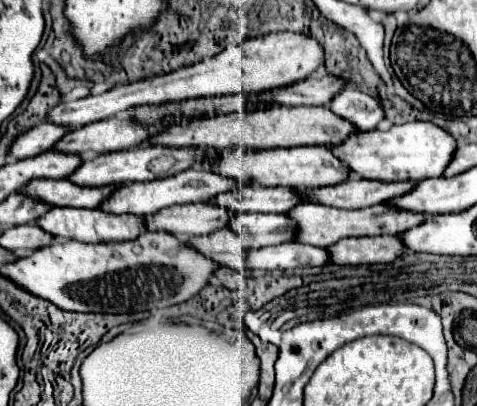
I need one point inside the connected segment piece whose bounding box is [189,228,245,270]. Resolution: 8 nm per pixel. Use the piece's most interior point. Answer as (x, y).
(227, 249)

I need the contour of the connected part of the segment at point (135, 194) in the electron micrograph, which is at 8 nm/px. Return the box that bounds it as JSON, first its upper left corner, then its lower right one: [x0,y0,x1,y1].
[101,168,239,214]

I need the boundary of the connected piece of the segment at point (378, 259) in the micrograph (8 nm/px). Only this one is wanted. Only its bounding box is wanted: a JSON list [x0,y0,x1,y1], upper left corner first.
[329,236,405,264]

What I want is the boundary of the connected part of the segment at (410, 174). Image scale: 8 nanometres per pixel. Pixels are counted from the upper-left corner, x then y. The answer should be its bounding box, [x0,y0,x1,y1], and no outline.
[333,122,457,182]

